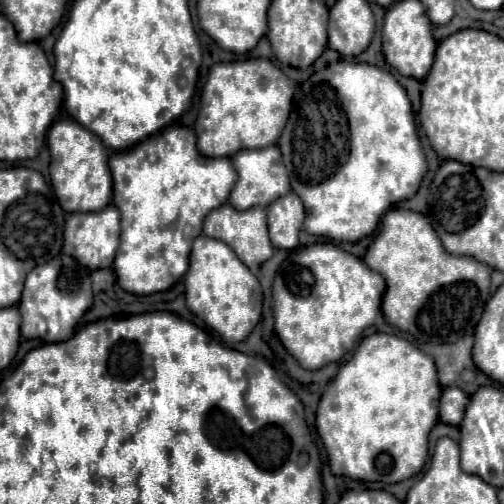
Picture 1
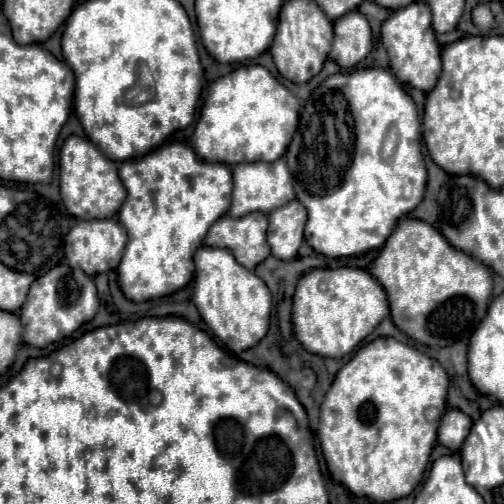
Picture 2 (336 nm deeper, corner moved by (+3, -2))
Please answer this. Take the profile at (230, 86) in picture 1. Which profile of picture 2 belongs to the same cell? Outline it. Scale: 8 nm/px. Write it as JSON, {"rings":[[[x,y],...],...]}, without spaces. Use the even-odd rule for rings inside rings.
{"rings":[[[250,64],[214,80],[202,104],[200,118],[194,128],[192,148],[208,162],[234,166],[240,162],[272,162],[286,154],[286,148],[298,128],[300,102],[288,92],[268,68]]]}

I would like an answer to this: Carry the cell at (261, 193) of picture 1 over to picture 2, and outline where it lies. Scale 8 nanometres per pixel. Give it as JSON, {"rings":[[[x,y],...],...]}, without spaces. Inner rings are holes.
{"rings":[[[280,158],[276,162],[254,162],[254,164],[236,164],[232,168],[234,172],[234,192],[232,192],[232,206],[230,216],[240,218],[248,212],[272,212],[274,208],[280,208],[296,198],[292,188],[292,176],[286,166],[286,158]]]}

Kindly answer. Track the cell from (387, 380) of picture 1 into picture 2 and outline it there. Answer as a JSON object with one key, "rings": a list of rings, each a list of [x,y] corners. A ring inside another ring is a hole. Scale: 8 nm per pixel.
{"rings":[[[376,338],[376,340],[368,342],[366,346],[362,346],[356,352],[356,356],[344,368],[338,370],[322,406],[320,406],[320,424],[318,424],[317,436],[332,478],[336,482],[344,484],[350,492],[354,492],[354,496],[366,496],[366,498],[376,500],[376,502],[392,502],[392,500],[400,500],[400,498],[410,496],[414,492],[414,488],[420,484],[420,480],[424,476],[424,470],[428,466],[428,460],[430,460],[430,452],[437,444],[438,424],[440,424],[440,418],[446,412],[446,394],[448,394],[448,374],[446,374],[446,370],[434,358],[426,356],[424,352],[418,352],[416,348],[410,348],[402,342],[398,342],[396,338]]]}

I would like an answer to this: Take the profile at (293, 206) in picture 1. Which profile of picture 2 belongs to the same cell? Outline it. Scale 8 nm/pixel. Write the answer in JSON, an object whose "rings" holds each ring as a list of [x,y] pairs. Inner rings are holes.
{"rings":[[[292,200],[284,208],[276,208],[268,214],[268,244],[272,256],[278,260],[292,260],[304,240],[304,224],[308,220],[306,208]]]}

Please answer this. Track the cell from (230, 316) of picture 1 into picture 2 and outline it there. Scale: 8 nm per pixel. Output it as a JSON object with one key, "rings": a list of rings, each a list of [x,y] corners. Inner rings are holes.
{"rings":[[[198,248],[196,256],[196,276],[194,276],[194,294],[192,302],[196,304],[202,320],[210,330],[224,342],[232,354],[240,354],[256,346],[268,332],[272,296],[262,278],[246,270],[236,262],[232,252],[224,248]]]}

